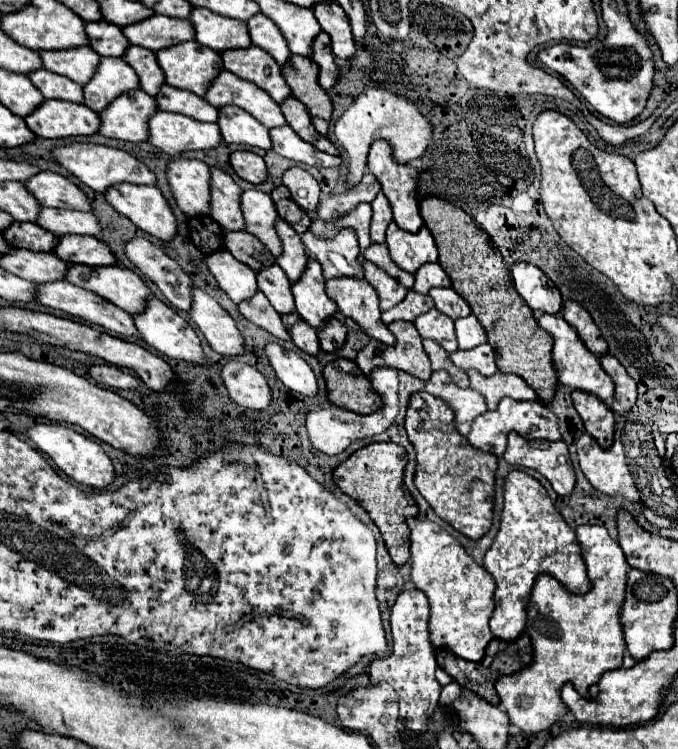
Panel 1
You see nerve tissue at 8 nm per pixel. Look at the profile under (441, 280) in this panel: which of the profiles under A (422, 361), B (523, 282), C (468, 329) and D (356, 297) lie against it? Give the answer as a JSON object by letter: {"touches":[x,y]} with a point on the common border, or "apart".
{"A":"apart","B":"apart","C":"apart","D":"apart"}

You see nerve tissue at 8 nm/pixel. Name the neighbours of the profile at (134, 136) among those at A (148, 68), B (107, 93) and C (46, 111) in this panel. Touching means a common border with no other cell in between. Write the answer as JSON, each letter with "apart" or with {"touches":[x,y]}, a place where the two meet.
{"A":{"touches":[147,93]},"B":{"touches":[118,96]},"C":{"touches":[100,123]}}

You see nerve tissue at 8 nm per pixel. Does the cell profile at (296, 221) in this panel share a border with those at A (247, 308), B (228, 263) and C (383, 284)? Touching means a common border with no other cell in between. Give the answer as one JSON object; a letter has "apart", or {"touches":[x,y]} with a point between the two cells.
{"A":"apart","B":"apart","C":"apart"}

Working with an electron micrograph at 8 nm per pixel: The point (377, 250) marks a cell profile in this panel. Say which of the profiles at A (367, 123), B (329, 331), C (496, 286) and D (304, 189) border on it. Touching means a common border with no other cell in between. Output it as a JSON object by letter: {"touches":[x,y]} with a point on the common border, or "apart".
{"A":"apart","B":"apart","C":"apart","D":"apart"}

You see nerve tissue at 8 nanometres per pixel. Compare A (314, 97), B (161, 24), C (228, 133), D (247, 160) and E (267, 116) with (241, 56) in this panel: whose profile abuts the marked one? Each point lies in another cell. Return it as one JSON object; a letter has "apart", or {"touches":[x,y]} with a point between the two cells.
{"A":{"touches":[286,81]},"B":"apart","C":"apart","D":"apart","E":{"touches":[254,83]}}

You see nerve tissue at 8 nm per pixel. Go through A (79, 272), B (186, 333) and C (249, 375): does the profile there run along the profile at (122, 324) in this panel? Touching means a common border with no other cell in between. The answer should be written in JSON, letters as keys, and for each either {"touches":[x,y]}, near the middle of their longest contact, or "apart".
{"A":{"touches":[100,296]},"B":{"touches":[135,326]},"C":"apart"}

